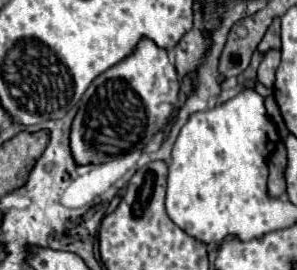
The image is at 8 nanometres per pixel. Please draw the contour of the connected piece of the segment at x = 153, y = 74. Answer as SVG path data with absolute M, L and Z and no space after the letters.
M141 39L137 49L101 73L85 91L71 123L71 155L77 165L103 165L113 157L145 149L149 139L163 131L177 109L179 73L165 49Z

